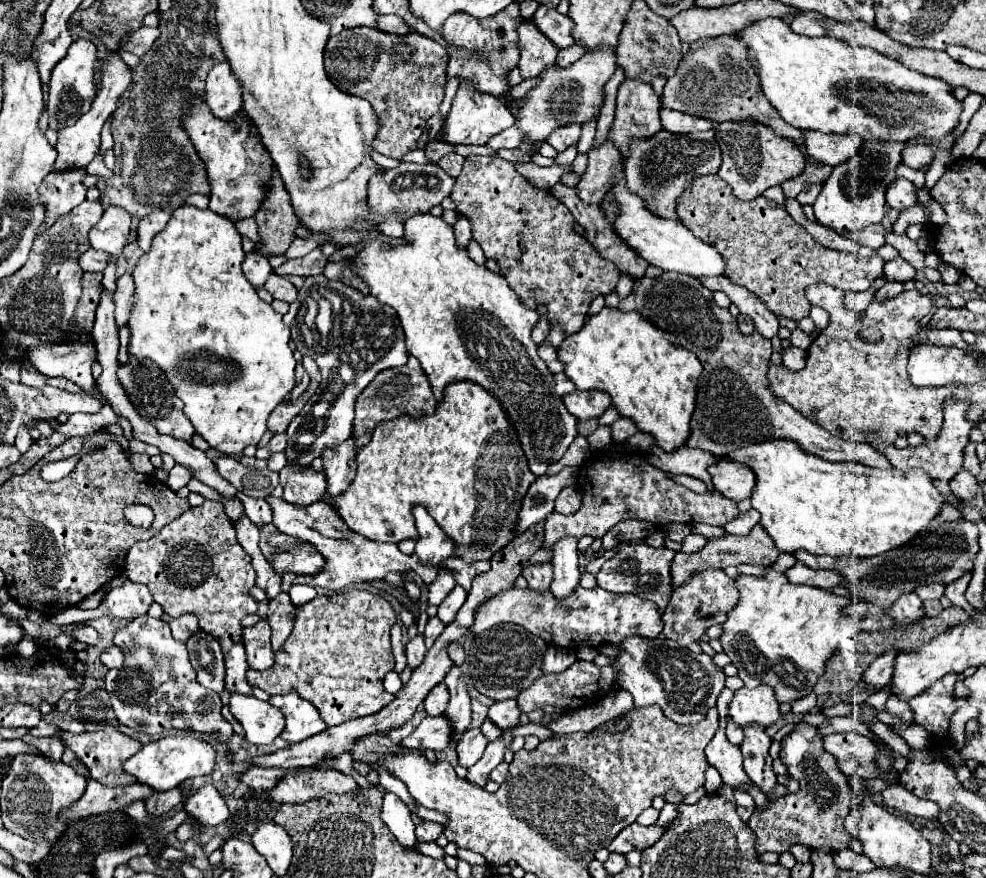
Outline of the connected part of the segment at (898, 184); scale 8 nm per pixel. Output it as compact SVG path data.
M897 177L897 179L889 185L889 193L887 193L887 197L889 197L889 207L903 211L903 209L915 205L915 203L917 203L917 195L915 195L915 193L917 193L917 189L915 189L915 185L913 185L911 181Z

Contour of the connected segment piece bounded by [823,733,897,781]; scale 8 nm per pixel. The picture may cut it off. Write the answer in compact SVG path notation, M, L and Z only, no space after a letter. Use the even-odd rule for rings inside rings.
M843 733L843 735L827 735L823 737L823 745L827 753L831 753L837 761L837 767L847 777L859 777L863 781L867 779L897 779L897 773L891 769L889 773L879 775L875 753L877 745L871 743L869 737L863 737L859 733Z

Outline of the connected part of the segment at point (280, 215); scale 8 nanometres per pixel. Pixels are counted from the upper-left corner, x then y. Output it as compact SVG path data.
M277 169L273 173L267 201L257 211L255 221L257 221L259 237L261 237L261 245L255 251L263 253L265 257L285 255L285 251L297 237L295 229L299 227L299 219L293 211L291 197L283 187L283 181Z

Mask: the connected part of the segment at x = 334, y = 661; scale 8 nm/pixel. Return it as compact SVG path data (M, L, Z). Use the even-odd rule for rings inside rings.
M347 589L343 593L331 593L331 595L317 595L313 601L301 605L295 609L295 623L293 623L293 629L291 629L291 635L287 637L287 641L283 643L283 647L275 653L275 663L271 665L271 669L265 669L265 671L253 671L249 669L247 671L247 681L251 687L259 687L263 691L267 691L269 695L277 695L277 693L291 693L291 691L297 691L299 697L311 701L319 713L321 713L321 719L333 727L333 725L341 725L343 721L347 719L357 719L357 717L365 717L365 715L371 715L371 713L377 713L379 709L383 709L389 702L394 699L394 695L387 692L383 687L383 680L389 671L395 669L395 659L393 659L393 653L391 653L391 643L389 643L389 629L397 623L397 615L391 607L391 603L387 599L383 599L379 593L371 593L371 591L365 591L365 589Z

